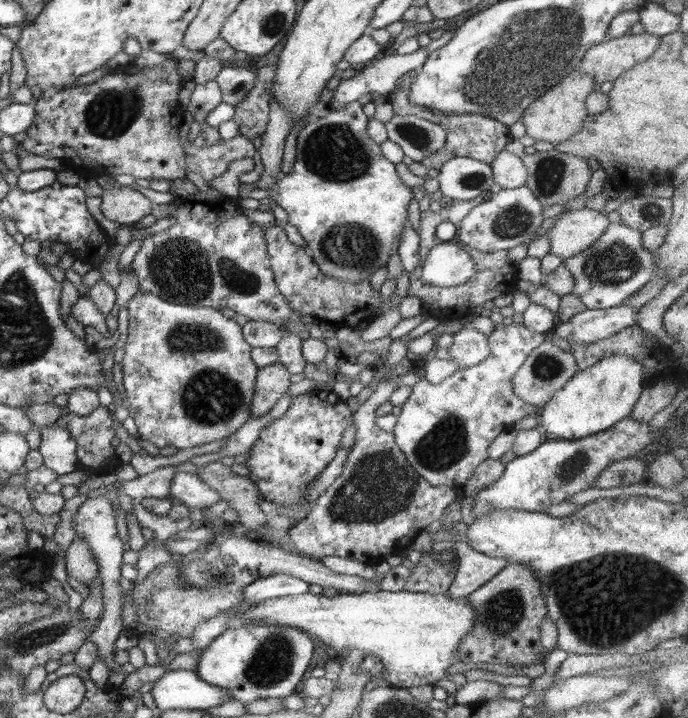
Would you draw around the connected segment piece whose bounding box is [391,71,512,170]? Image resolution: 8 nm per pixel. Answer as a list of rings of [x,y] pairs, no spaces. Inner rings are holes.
[[[411,71],[401,77],[401,86],[395,90],[396,93],[394,93],[394,96],[391,96],[393,112],[400,115],[412,114],[424,120],[438,123],[446,130],[447,138],[442,149],[438,149],[436,153],[424,157],[421,163],[426,166],[426,168],[440,170],[440,167],[447,160],[454,157],[466,156],[484,161],[484,163],[491,165],[498,154],[504,151],[504,146],[512,139],[508,129],[509,126],[480,113],[440,113],[438,111],[430,111],[430,109],[426,109],[426,107],[420,107],[420,105],[416,105],[416,103],[410,103],[408,94],[410,94],[416,76],[417,71]]]

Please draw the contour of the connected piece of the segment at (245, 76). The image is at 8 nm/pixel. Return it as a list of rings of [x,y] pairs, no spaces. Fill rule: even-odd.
[[[224,68],[215,79],[223,94],[223,102],[235,106],[253,88],[257,75],[246,68]]]

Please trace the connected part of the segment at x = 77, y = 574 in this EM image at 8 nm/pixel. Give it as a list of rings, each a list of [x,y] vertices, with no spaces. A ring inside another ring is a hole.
[[[75,536],[66,552],[66,570],[70,577],[76,578],[87,587],[94,582],[94,576],[99,574],[96,558],[80,536]]]

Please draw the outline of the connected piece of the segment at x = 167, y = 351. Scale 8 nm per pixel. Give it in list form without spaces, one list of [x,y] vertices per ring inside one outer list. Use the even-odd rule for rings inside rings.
[[[138,291],[127,304],[129,311],[128,337],[124,348],[122,363],[123,383],[126,390],[128,402],[130,402],[130,417],[134,419],[138,427],[140,439],[147,440],[156,445],[158,449],[175,447],[178,450],[191,449],[196,446],[209,444],[222,439],[228,439],[233,432],[238,431],[248,420],[248,411],[252,406],[256,376],[258,367],[251,357],[251,346],[243,337],[242,325],[234,318],[230,319],[214,307],[195,307],[183,304],[172,304],[150,292]]]

